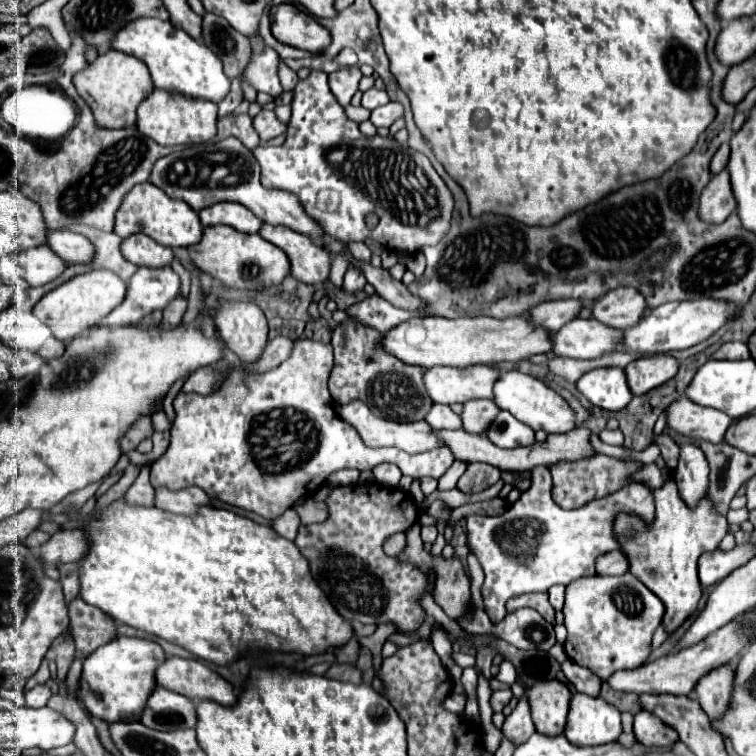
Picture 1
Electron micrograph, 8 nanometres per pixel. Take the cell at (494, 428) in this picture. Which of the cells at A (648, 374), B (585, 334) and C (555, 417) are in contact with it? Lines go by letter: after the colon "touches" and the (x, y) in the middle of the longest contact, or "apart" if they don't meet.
A: apart
B: apart
C: touches (519, 419)

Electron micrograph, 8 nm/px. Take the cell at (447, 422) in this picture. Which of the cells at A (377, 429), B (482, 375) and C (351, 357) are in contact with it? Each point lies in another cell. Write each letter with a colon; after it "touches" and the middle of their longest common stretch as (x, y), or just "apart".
A: touches (429, 424)
B: touches (441, 403)
C: touches (427, 411)

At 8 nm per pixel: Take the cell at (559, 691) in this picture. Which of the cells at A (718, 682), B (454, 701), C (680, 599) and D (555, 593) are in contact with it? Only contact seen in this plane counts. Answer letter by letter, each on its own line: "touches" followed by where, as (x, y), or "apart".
A: apart
B: apart
C: apart
D: apart

